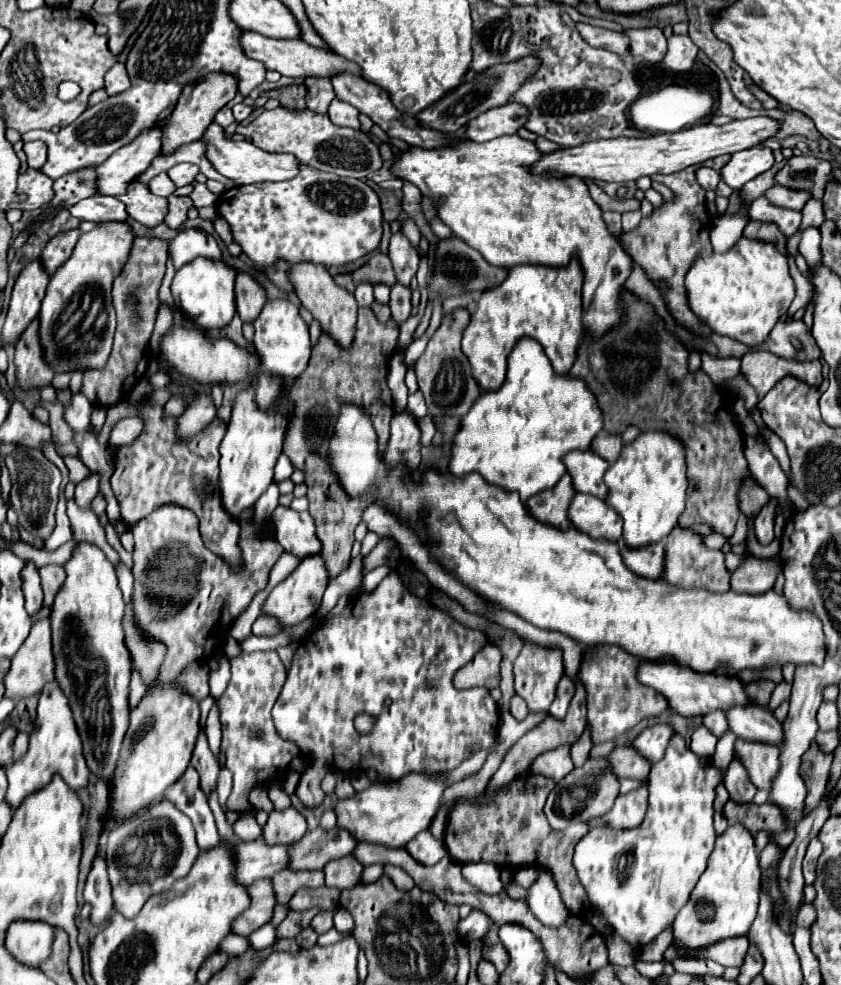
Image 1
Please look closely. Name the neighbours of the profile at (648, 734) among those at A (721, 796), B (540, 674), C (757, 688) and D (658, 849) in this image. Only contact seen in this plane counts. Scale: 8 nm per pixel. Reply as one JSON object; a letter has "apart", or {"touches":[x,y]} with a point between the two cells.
{"A":"apart","B":"apart","C":"apart","D":{"touches":[665,749]}}

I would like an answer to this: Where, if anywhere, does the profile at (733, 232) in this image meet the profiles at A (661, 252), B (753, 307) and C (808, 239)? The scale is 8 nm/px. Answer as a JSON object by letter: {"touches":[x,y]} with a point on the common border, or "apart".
{"A":{"touches":[710,231]},"B":{"touches":[730,247]},"C":"apart"}

